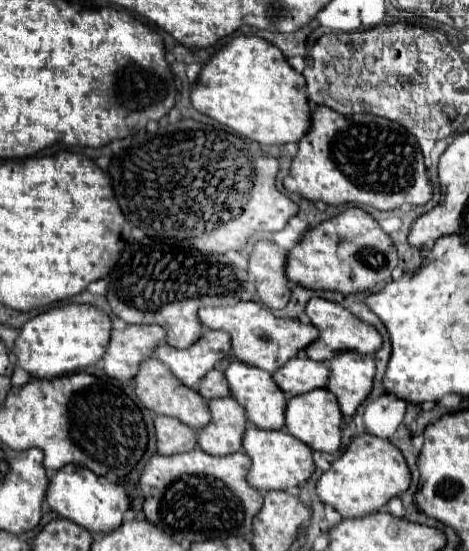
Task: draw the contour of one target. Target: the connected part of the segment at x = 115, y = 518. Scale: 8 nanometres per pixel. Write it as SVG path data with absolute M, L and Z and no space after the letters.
M71 464L51 474L45 502L57 516L83 526L91 534L105 534L109 530L115 530L123 522L123 514L129 508L129 496L123 486L113 484L103 476L97 476L91 470Z

